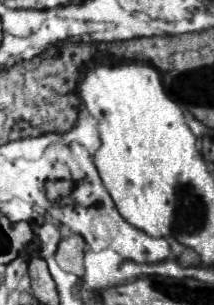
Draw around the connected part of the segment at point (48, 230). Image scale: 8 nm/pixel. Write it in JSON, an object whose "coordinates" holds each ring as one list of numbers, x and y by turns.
{"coordinates":[[45,223,45,225,37,231,37,239,39,239,39,243,37,243,35,247,31,247,31,251,37,249,37,251,39,251,39,257,49,259,49,257,57,251,57,245,59,245,59,241,61,241,59,225,55,225,55,223]]}

